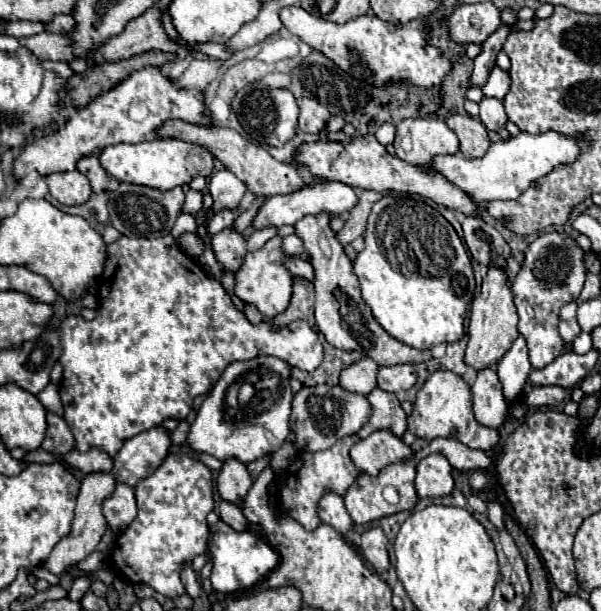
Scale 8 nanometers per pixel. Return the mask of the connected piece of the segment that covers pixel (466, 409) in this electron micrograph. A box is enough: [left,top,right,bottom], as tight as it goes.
[409,371,499,451]

